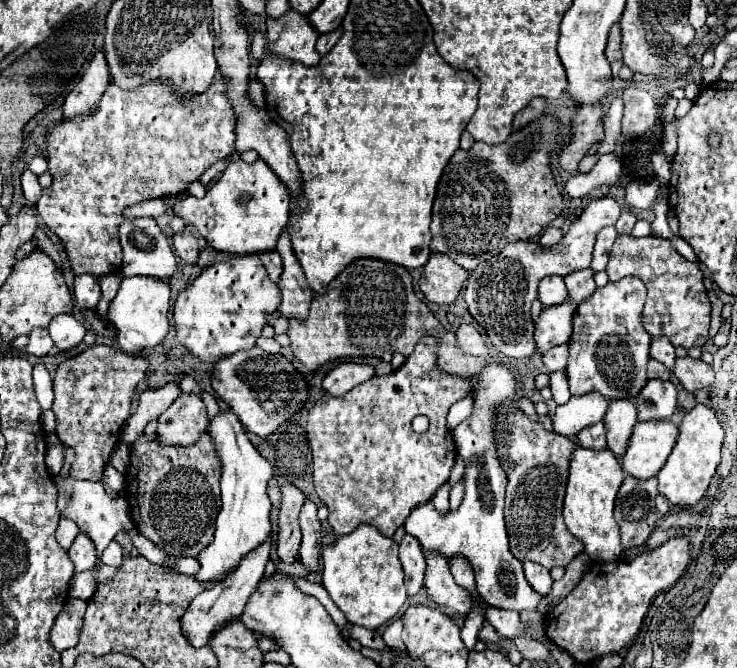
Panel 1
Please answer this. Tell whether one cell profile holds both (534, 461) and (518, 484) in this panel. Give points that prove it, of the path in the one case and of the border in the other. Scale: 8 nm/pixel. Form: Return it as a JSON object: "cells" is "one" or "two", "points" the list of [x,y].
{"cells":"one","points":[[521,471]]}

